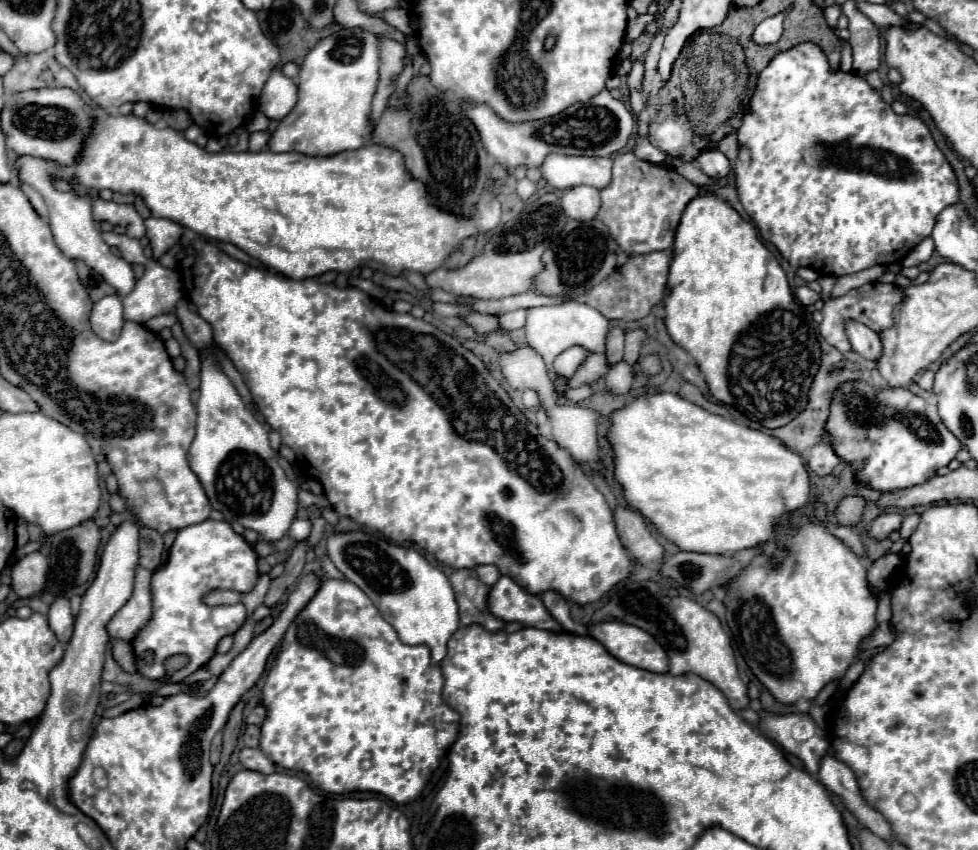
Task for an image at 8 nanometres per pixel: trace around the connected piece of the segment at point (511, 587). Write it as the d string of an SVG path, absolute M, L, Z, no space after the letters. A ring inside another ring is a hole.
M500 576L500 580L490 588L488 610L504 622L520 622L526 628L540 628L544 620L544 630L560 632L562 626L548 614L540 596L522 590L510 576Z

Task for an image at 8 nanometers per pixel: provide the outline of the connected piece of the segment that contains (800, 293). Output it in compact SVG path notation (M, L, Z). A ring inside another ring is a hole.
M800 286L796 290L796 298L804 304L804 306L812 306L816 300L820 300L820 294L816 294L814 290L810 290L808 286Z

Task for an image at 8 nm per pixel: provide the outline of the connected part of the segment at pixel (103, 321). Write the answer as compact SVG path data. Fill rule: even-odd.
M106 296L94 304L90 314L90 324L94 334L98 334L106 342L118 340L124 318L122 318L122 302L118 296Z

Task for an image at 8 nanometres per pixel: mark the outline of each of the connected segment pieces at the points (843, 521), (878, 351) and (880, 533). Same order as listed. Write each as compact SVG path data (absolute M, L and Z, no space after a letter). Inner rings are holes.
M846 496L846 498L842 498L838 508L836 508L836 524L838 526L856 526L862 520L866 504L868 502L862 496Z
M850 320L846 324L846 334L850 338L852 350L862 354L862 358L878 362L878 358L882 356L882 340L878 338L878 332L870 330L868 326Z
M880 514L878 518L874 518L870 522L870 530L868 536L874 540L884 540L888 538L888 534L892 530L898 530L902 524L902 516L900 514Z

